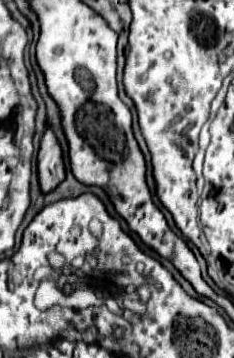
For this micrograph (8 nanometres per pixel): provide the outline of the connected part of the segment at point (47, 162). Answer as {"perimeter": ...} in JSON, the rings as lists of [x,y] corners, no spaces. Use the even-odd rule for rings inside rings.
{"perimeter":[[[46,131],[46,135],[42,137],[36,163],[38,163],[38,185],[42,193],[50,193],[64,181],[62,149],[52,131]]]}

